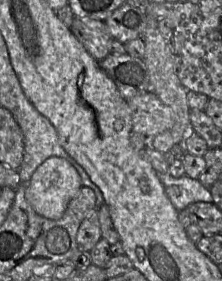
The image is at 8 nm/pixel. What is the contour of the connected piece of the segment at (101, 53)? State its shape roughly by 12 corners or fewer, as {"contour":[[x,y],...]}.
{"contour":[[75,17],[70,30],[95,60],[112,53],[104,21]]}

